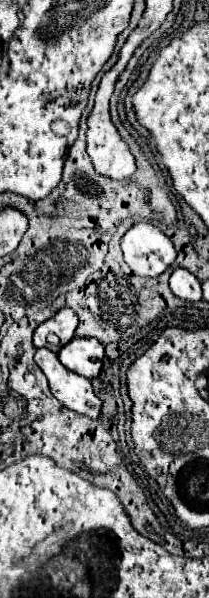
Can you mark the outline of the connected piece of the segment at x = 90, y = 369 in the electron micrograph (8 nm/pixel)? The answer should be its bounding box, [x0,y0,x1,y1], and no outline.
[58,337,104,379]

